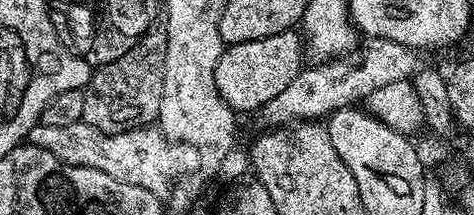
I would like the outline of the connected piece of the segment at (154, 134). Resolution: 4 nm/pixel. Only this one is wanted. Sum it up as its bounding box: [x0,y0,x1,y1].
[26,122,200,198]

